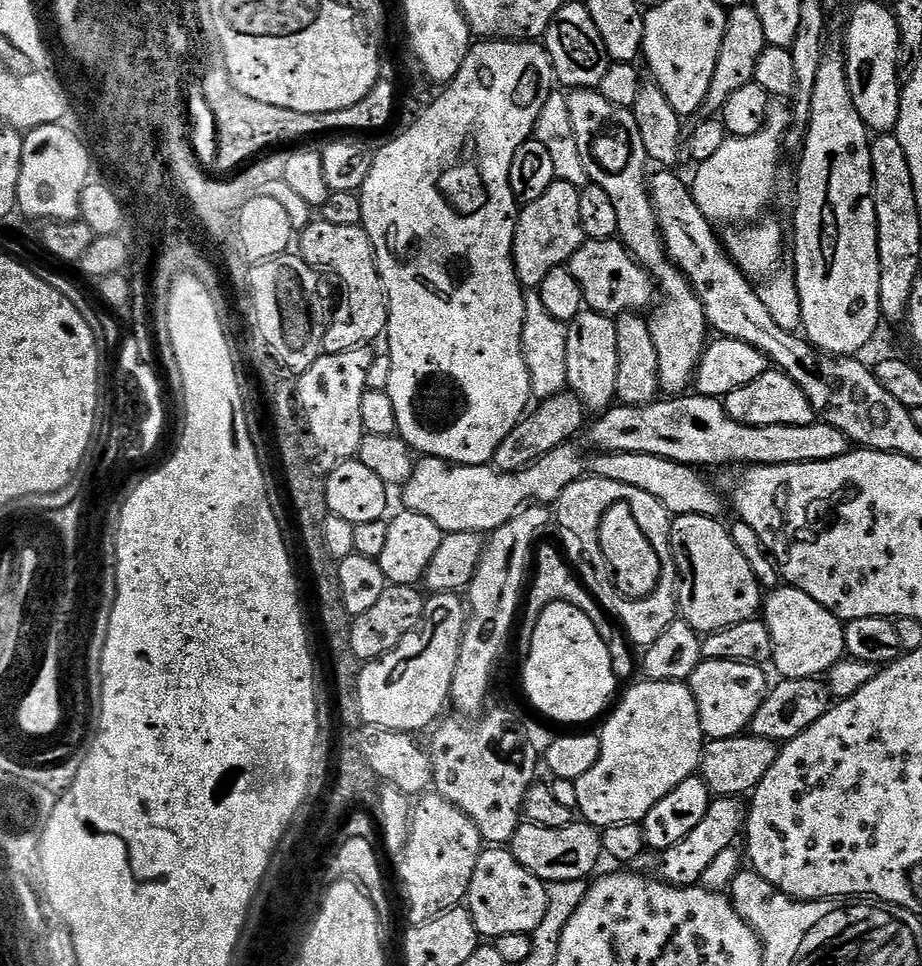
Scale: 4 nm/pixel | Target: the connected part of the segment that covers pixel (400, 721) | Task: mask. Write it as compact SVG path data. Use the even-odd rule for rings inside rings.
M437 592L429 595L424 602L424 619L390 654L380 660L367 661L359 669L356 682L357 710L364 724L382 726L395 732L420 734L423 728L431 729L445 715L444 704L449 703L452 694L454 666L458 666L460 643L464 637L466 623L466 604L455 592Z

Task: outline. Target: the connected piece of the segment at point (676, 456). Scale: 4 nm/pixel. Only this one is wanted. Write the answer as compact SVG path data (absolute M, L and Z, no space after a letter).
M680 394L675 398L664 398L659 402L643 404L640 408L613 406L597 420L600 421L592 428L592 440L597 444L595 447L599 451L654 454L689 466L732 463L740 464L739 466L809 464L819 460L838 458L850 451L850 441L844 437L842 430L834 430L834 426L829 424L817 422L810 426L746 426L730 418L724 410L723 403L717 397L699 394Z

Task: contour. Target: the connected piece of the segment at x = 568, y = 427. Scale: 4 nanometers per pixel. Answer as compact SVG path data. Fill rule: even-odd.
M565 390L557 396L551 396L549 400L539 401L524 419L516 423L514 430L502 438L502 446L498 446L494 457L495 467L501 472L518 472L521 468L527 468L539 456L545 456L550 450L569 443L573 439L571 436L583 426L584 416L586 409L583 402L571 391Z

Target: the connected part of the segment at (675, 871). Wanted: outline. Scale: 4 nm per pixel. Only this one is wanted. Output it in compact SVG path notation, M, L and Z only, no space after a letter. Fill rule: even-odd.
M715 797L709 803L706 818L702 818L702 822L698 822L698 826L694 826L694 830L690 830L690 834L686 834L686 838L682 838L682 842L674 842L674 846L670 846L662 854L664 865L658 872L659 879L666 884L673 884L675 888L691 888L699 885L703 881L710 862L714 862L714 858L718 858L718 854L722 854L722 850L733 847L739 836L741 839L747 819L748 809L741 797Z

